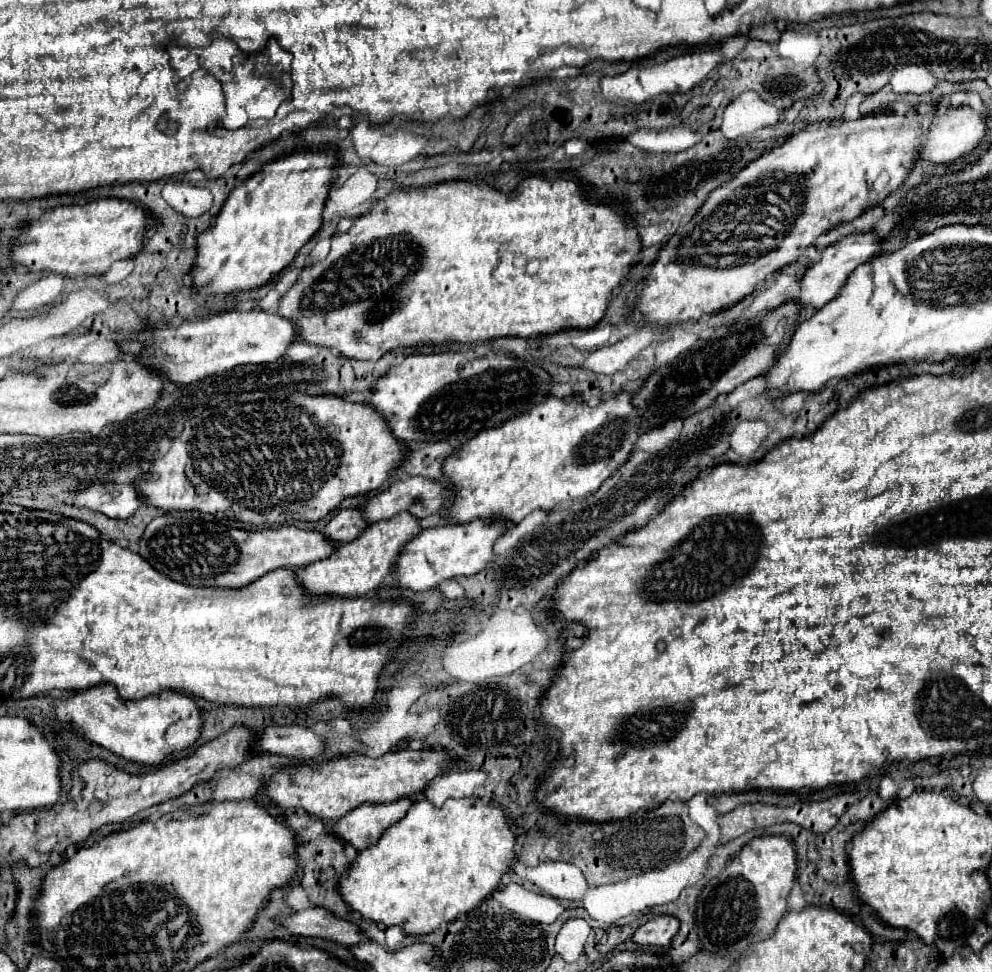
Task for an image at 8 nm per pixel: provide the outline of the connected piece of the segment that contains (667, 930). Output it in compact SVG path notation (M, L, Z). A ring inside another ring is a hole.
M662 914L658 918L652 918L646 924L642 924L634 932L632 940L638 944L644 944L644 946L666 946L674 938L678 928L680 928L680 920L676 916Z

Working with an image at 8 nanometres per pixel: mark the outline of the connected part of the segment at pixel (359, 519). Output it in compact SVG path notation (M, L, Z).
M346 508L332 518L332 522L324 528L324 534L344 544L358 538L368 526L370 522L366 522L366 518L362 516L362 508Z

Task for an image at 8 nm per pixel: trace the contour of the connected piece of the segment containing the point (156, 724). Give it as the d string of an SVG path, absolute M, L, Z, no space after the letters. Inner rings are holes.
M112 684L94 686L94 688L88 688L84 692L78 692L72 700L58 702L56 716L60 722L74 726L88 742L100 744L102 748L106 748L112 754L126 758L130 762L150 764L150 766L160 764L170 754L176 754L176 752L190 748L198 740L202 724L204 724L204 712L198 706L196 698L190 698L190 694L174 694L174 690L162 690L162 694L154 694L154 696L142 698L142 700L126 702L124 698L120 698L116 694L116 688Z

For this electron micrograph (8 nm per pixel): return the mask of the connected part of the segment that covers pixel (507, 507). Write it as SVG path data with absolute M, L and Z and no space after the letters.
M630 392L614 394L594 408L588 406L582 396L552 396L524 416L504 422L498 428L482 430L446 460L444 474L450 476L450 482L454 482L458 490L452 510L446 512L446 516L454 518L456 522L502 516L508 522L518 524L534 510L552 510L560 502L570 502L574 498L592 494L602 486L604 480L612 476L612 472L618 470L618 466L624 466L624 462L630 458L632 448L640 438L640 424L642 414L632 404Z

